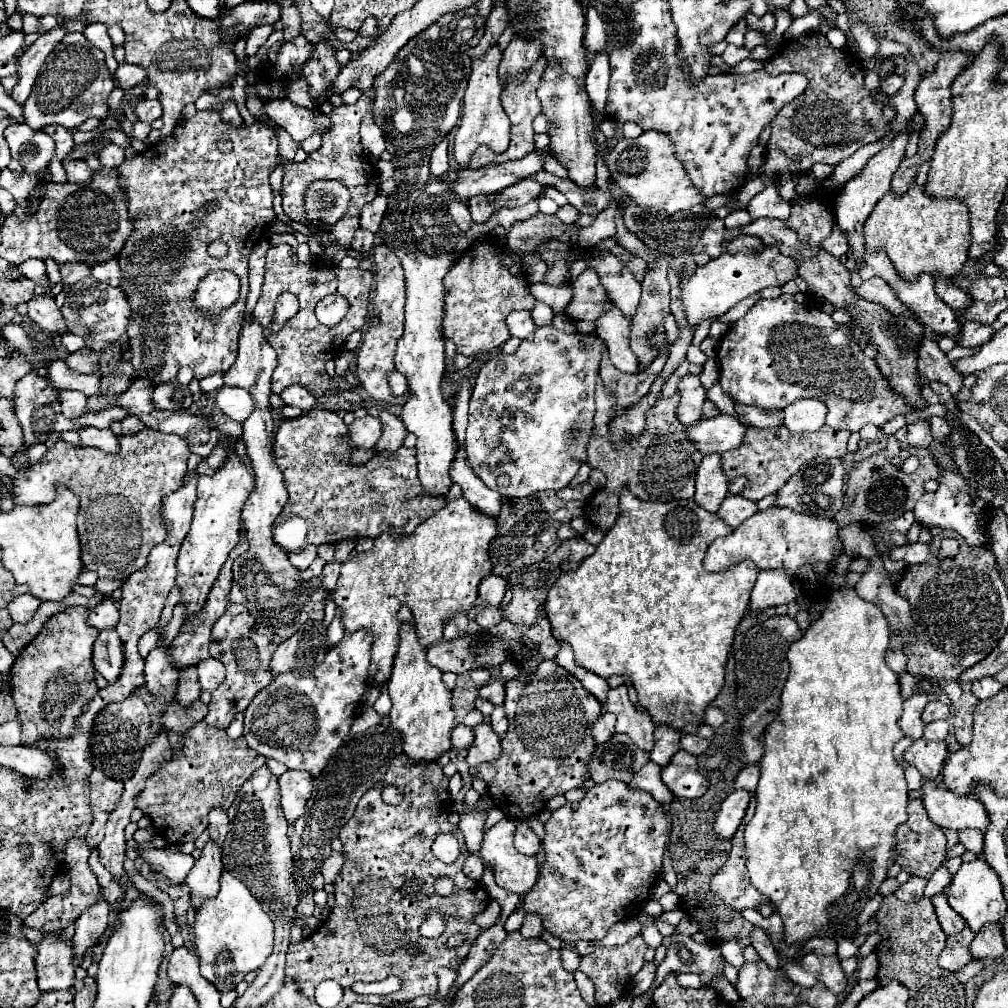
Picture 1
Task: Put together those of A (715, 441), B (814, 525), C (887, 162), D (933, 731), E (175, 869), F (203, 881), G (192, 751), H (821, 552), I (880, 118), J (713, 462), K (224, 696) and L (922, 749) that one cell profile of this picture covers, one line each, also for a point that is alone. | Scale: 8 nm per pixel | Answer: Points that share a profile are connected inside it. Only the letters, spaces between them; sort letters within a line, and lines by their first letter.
A
B H
C
D
E
F
G
I
J
K
L

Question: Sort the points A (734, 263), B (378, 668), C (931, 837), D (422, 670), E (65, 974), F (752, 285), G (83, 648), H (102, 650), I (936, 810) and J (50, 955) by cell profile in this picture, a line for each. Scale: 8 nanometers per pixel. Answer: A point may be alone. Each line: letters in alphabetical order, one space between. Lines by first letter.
A F
B
C
D
E J
G
H
I

